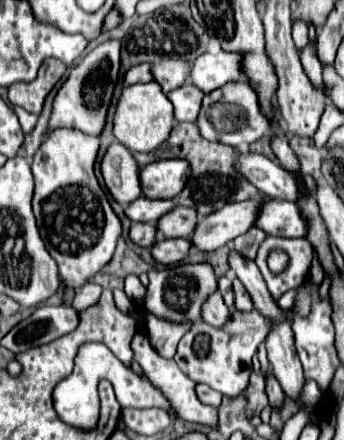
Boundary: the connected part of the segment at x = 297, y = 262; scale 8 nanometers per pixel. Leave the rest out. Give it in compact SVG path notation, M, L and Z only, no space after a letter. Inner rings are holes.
M266 237L266 241L262 241L258 255L256 255L256 265L268 285L270 295L278 301L280 295L284 295L290 289L300 287L306 279L308 279L308 271L312 265L312 245L306 239L282 239L282 237ZM272 249L284 249L290 257L288 269L280 275L270 273L270 269L266 267L266 257Z

